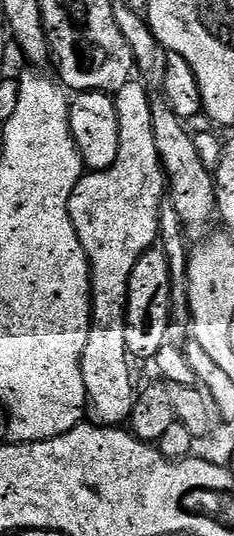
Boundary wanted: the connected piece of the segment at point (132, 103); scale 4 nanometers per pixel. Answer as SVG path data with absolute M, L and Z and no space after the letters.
M137 79L117 90L113 102L119 119L119 155L111 167L86 172L69 200L71 223L89 261L91 320L81 371L88 408L97 412L96 420L101 423L128 422L133 410L135 388L125 347L129 280L138 259L158 244L160 207L167 197L165 170L155 147L155 127L151 127L149 94Z

